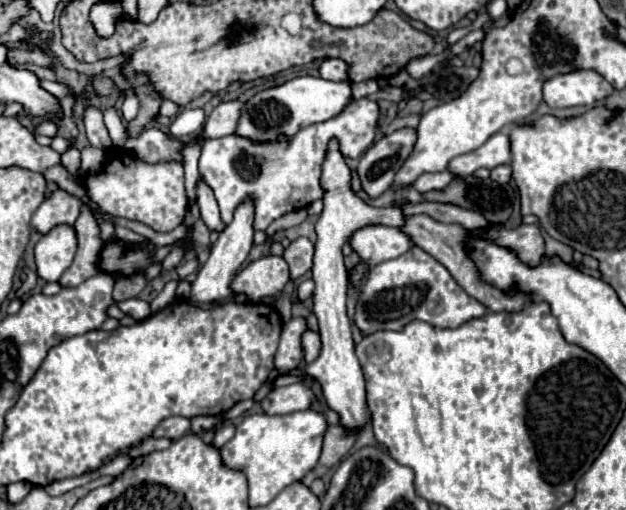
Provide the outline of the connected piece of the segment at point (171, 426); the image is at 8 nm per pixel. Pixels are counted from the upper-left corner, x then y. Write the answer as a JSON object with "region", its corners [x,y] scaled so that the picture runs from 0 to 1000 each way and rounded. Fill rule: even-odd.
{"region":[[[270,816],[270,820],[264,820],[254,835],[251,835],[251,843],[244,847],[244,855],[248,859],[257,859],[257,855],[264,855],[264,859],[273,859],[273,863],[283,863],[283,859],[289,859],[292,851],[299,851],[302,847],[302,820],[296,820],[296,816]]]}

